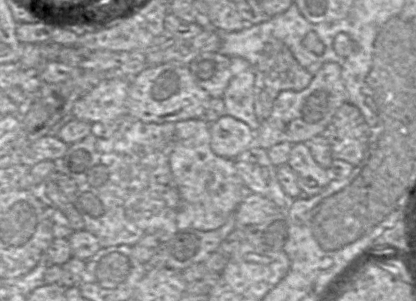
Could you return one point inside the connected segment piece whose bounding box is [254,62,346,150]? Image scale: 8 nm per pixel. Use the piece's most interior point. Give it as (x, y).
(297, 116)

